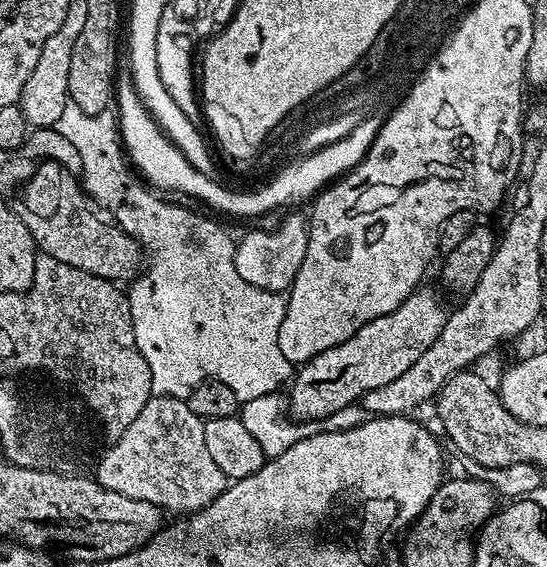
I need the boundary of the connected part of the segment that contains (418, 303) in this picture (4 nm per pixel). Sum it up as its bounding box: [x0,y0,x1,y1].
[290,286,449,419]

